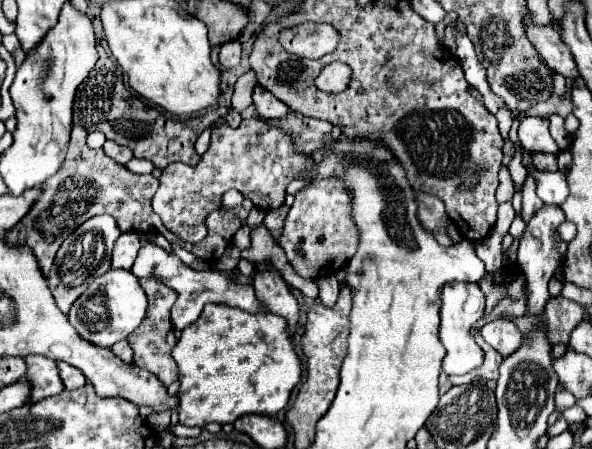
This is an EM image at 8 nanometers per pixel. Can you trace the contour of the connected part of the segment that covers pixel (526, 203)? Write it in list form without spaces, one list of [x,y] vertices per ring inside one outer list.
[[[527,175],[525,183],[523,183],[523,209],[521,209],[521,217],[525,223],[529,223],[531,215],[535,215],[535,211],[539,211],[543,207],[543,201],[537,197],[535,193],[535,179],[531,175]]]

